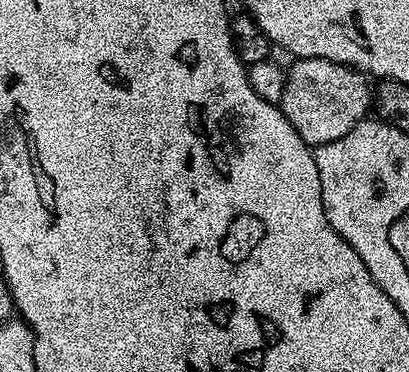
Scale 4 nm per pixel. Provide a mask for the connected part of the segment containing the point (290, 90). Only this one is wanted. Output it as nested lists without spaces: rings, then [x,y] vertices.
[[[296,59],[293,64],[292,68],[287,68],[284,92],[278,106],[290,121],[290,125],[294,125],[298,137],[302,137],[302,141],[306,141],[309,147],[315,149],[323,143],[338,141],[338,137],[350,133],[350,129],[354,129],[354,125],[361,123],[373,110],[374,87],[364,72],[325,59]]]

